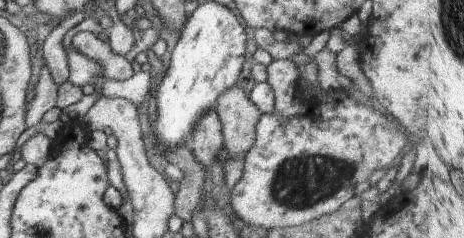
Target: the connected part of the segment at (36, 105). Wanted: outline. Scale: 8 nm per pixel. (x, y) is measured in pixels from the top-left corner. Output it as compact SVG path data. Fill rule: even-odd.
M42 59L38 82L35 87L35 97L25 110L25 129L36 125L42 119L42 115L54 107L54 103L56 103L56 89L57 85L54 84L50 77L46 61Z

